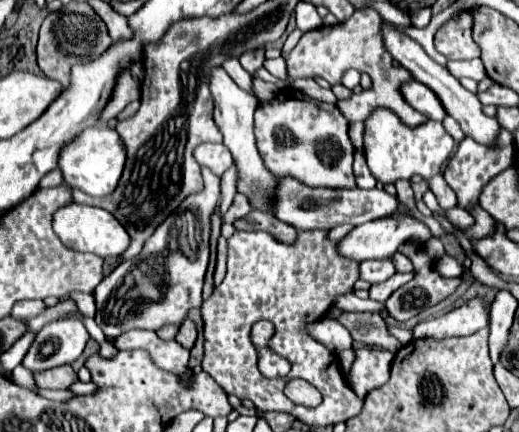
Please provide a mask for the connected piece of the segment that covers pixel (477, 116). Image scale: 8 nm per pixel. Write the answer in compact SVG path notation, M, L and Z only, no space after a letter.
M384 25L384 27L382 27L382 35L384 35L384 43L386 43L386 49L390 51L390 55L392 55L404 69L410 71L412 79L420 81L422 85L426 85L428 89L434 91L434 95L440 99L444 111L460 123L462 131L464 131L468 137L476 139L478 143L490 147L490 145L494 143L494 135L498 135L498 127L500 127L500 125L498 125L498 121L496 121L494 117L488 117L488 115L482 113L482 105L480 105L478 97L476 97L474 93L466 91L466 89L448 73L446 67L442 67L442 65L438 65L434 59L430 59L430 57L426 55L426 51L424 51L416 41L408 39L408 37L402 35L400 31L396 31L392 25Z

